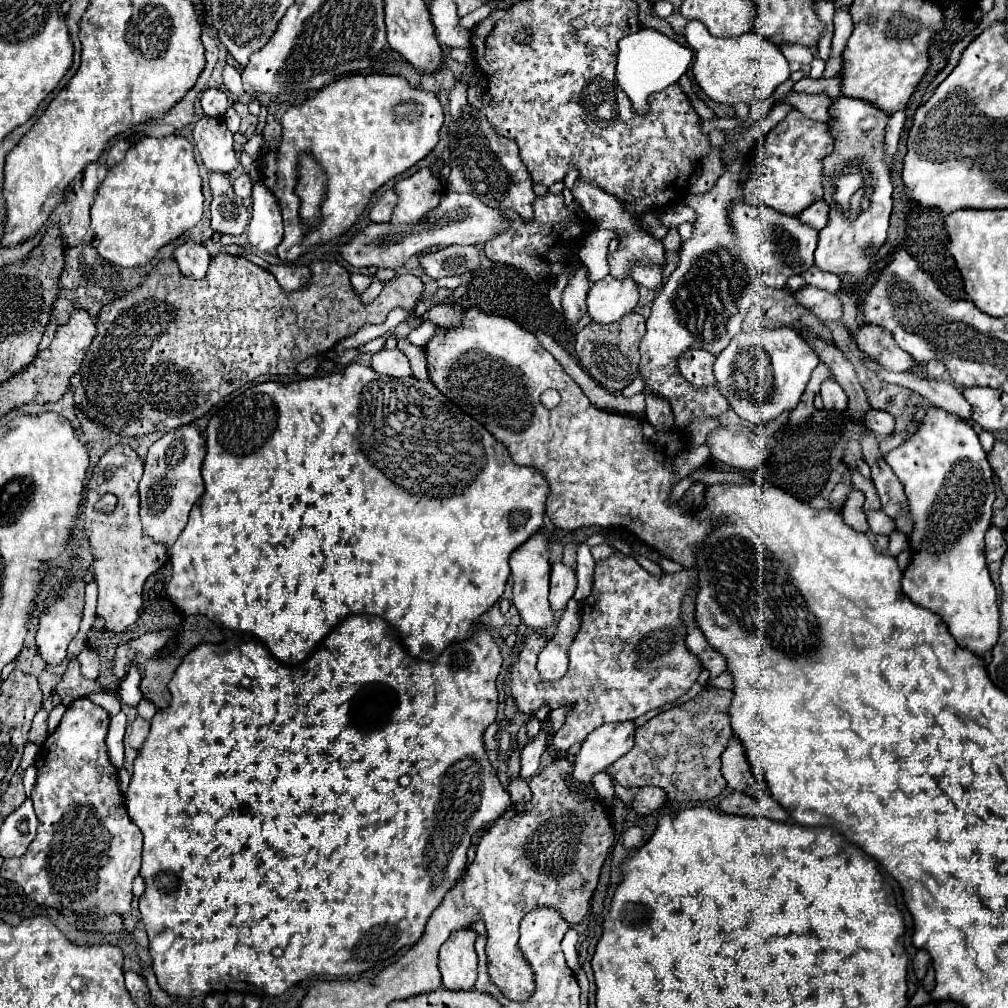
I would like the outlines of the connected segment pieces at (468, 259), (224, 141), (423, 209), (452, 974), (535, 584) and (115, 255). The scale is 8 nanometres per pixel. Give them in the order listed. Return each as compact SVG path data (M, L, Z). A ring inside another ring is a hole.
M447 246L437 252L419 254L423 272L437 280L441 276L461 276L479 264L479 250L475 246Z
M203 116L193 128L193 140L209 172L231 174L237 168L239 158L233 150L233 134L227 130L223 118Z
M421 168L413 176L395 182L393 190L397 194L397 204L391 214L393 224L423 218L433 206L437 206L445 192L443 184L429 172L429 168Z
M461 928L455 930L441 946L439 950L439 970L443 978L443 986L447 990L471 990L473 982L477 980L477 954L475 954L475 938L477 932L471 928Z
M537 530L537 534L533 534L523 546L519 546L511 558L511 576L513 576L513 604L519 610L519 616L523 618L523 622L533 628L533 630L547 630L547 626L553 624L553 610L549 606L547 594L549 594L549 574L551 574L551 564L549 564L549 542L547 536L541 530Z
M165 136L165 138L143 138L133 144L125 158L115 164L103 184L97 190L95 202L91 206L91 228L95 230L95 242L99 254L121 266L133 268L147 264L159 248L177 240L183 232L195 226L203 214L203 194L201 194L201 176L193 154L193 144L181 136Z

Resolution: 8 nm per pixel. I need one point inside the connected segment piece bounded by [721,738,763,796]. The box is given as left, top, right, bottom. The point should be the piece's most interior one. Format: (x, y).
(736, 770)

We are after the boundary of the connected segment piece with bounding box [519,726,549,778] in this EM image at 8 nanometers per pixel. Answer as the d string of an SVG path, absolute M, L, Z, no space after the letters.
M545 726L545 728L533 738L533 742L527 744L527 746L521 750L521 772L519 772L519 774L521 774L523 778L531 778L531 776L537 772L537 768L539 768L539 758L541 758L541 754L543 754L547 742L549 742L549 730L547 730L547 726Z

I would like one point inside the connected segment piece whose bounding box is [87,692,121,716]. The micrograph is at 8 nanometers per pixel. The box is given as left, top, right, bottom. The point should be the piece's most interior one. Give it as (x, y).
(107, 701)

